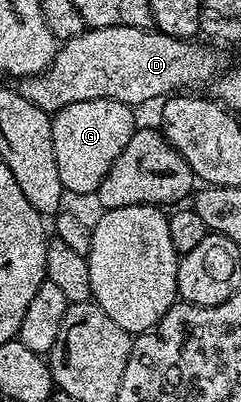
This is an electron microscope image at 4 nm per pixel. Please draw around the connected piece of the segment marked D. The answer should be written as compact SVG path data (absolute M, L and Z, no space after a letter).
M97 26L84 29L83 33L62 43L56 49L55 59L41 74L20 81L17 89L29 104L37 104L37 108L54 112L69 104L77 104L81 100L94 98L112 98L121 104L139 108L142 102L151 102L154 98L166 99L174 95L182 86L199 86L202 82L210 83L220 73L219 54L214 45L204 44L199 40L174 38L168 34L160 34L154 28L142 30L132 26Z

